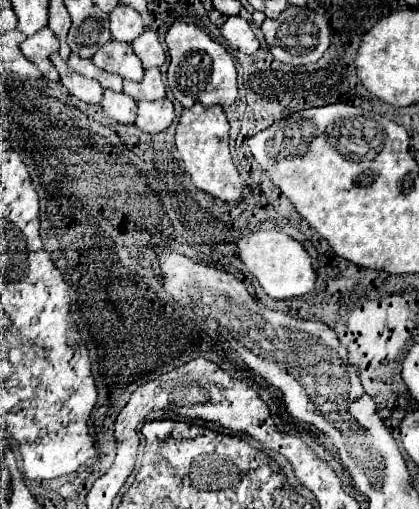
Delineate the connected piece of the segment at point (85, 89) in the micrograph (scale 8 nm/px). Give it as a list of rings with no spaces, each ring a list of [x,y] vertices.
[[[52,53],[52,55],[50,55],[50,61],[54,63],[56,71],[60,73],[62,85],[64,85],[76,99],[80,99],[80,101],[84,101],[84,103],[94,103],[94,105],[100,103],[100,97],[102,97],[102,91],[104,91],[104,89],[100,87],[100,83],[98,83],[96,79],[88,79],[88,77],[78,75],[76,71],[72,71],[72,69],[60,59],[58,53]]]

